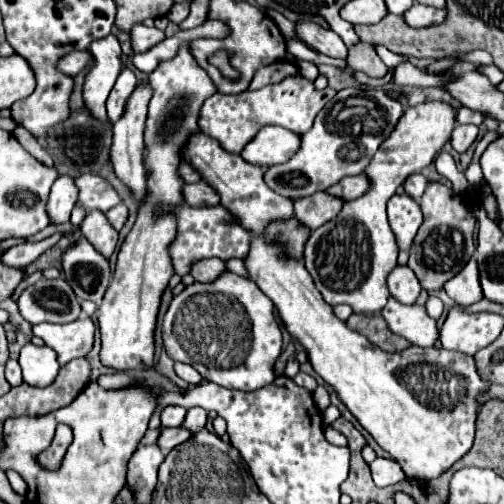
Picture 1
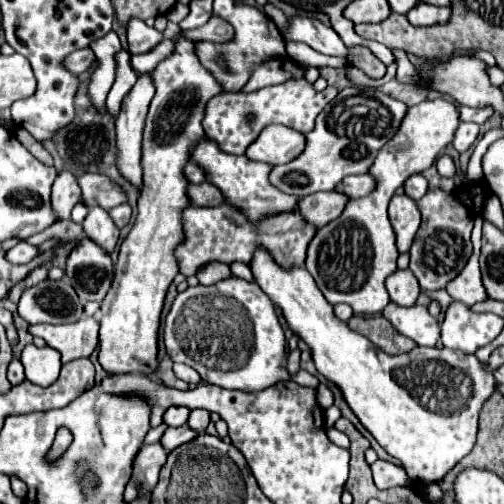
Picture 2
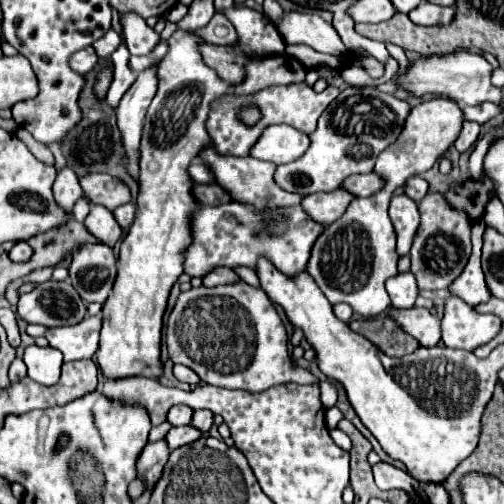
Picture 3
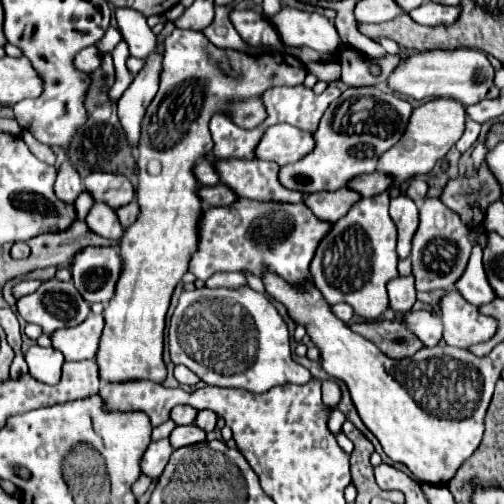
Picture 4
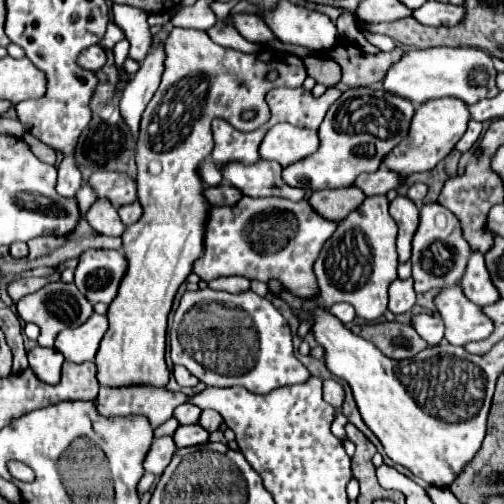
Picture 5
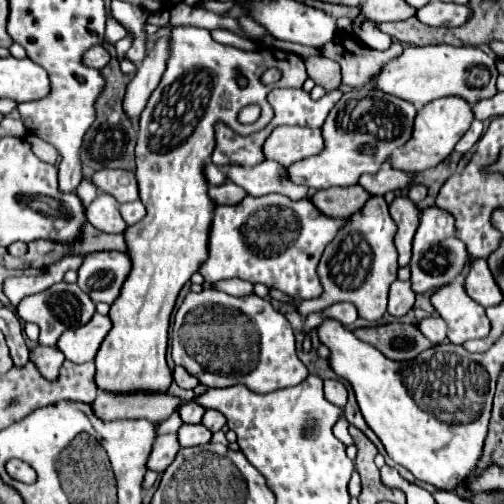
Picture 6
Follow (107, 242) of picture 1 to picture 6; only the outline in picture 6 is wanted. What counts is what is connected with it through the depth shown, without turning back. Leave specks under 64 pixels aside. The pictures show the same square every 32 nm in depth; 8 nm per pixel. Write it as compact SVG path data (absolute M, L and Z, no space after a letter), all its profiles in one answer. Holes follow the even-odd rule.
M100 194L86 210L86 218L94 228L100 228L106 234L122 234L126 224L118 212L118 204L112 196Z

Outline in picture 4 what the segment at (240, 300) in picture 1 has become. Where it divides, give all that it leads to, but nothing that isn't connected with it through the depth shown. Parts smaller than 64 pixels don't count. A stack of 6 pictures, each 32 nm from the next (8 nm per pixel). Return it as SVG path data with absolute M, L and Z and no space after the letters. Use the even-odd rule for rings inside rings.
M196 288L180 294L168 326L174 364L184 364L202 382L220 388L266 392L282 384L308 384L314 376L292 358L288 328L266 294L244 288Z

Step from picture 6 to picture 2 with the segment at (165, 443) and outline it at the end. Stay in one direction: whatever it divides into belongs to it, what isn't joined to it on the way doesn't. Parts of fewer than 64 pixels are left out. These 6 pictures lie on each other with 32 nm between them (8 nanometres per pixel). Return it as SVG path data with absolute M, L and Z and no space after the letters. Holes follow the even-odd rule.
M156 442L150 446L142 446L136 454L136 460L132 462L132 482L138 484L140 498L144 498L158 482L160 466L166 460L164 448Z

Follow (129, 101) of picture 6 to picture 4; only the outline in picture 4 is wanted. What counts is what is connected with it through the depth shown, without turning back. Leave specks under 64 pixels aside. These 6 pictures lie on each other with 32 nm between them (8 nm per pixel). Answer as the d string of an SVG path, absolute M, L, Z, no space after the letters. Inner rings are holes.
M152 52L152 56L148 56L146 66L136 74L134 82L128 86L128 90L118 100L120 126L126 134L126 140L128 140L130 148L138 146L144 112L146 112L148 104L152 102L152 98L158 92L160 64L162 64L162 56Z

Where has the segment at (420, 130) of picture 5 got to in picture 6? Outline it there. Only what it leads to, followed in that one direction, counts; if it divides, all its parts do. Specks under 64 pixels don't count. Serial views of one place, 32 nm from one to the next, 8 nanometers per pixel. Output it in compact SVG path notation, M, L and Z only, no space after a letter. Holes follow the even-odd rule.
M448 96L448 98L438 98L428 102L422 110L418 110L416 120L414 120L414 128L412 128L412 136L410 140L400 146L396 152L392 152L390 156L390 166L396 170L404 170L408 174L414 172L424 172L428 168L434 168L438 162L442 162L456 146L456 142L464 136L464 132L470 128L470 122L474 120L470 104L462 98L456 96Z

